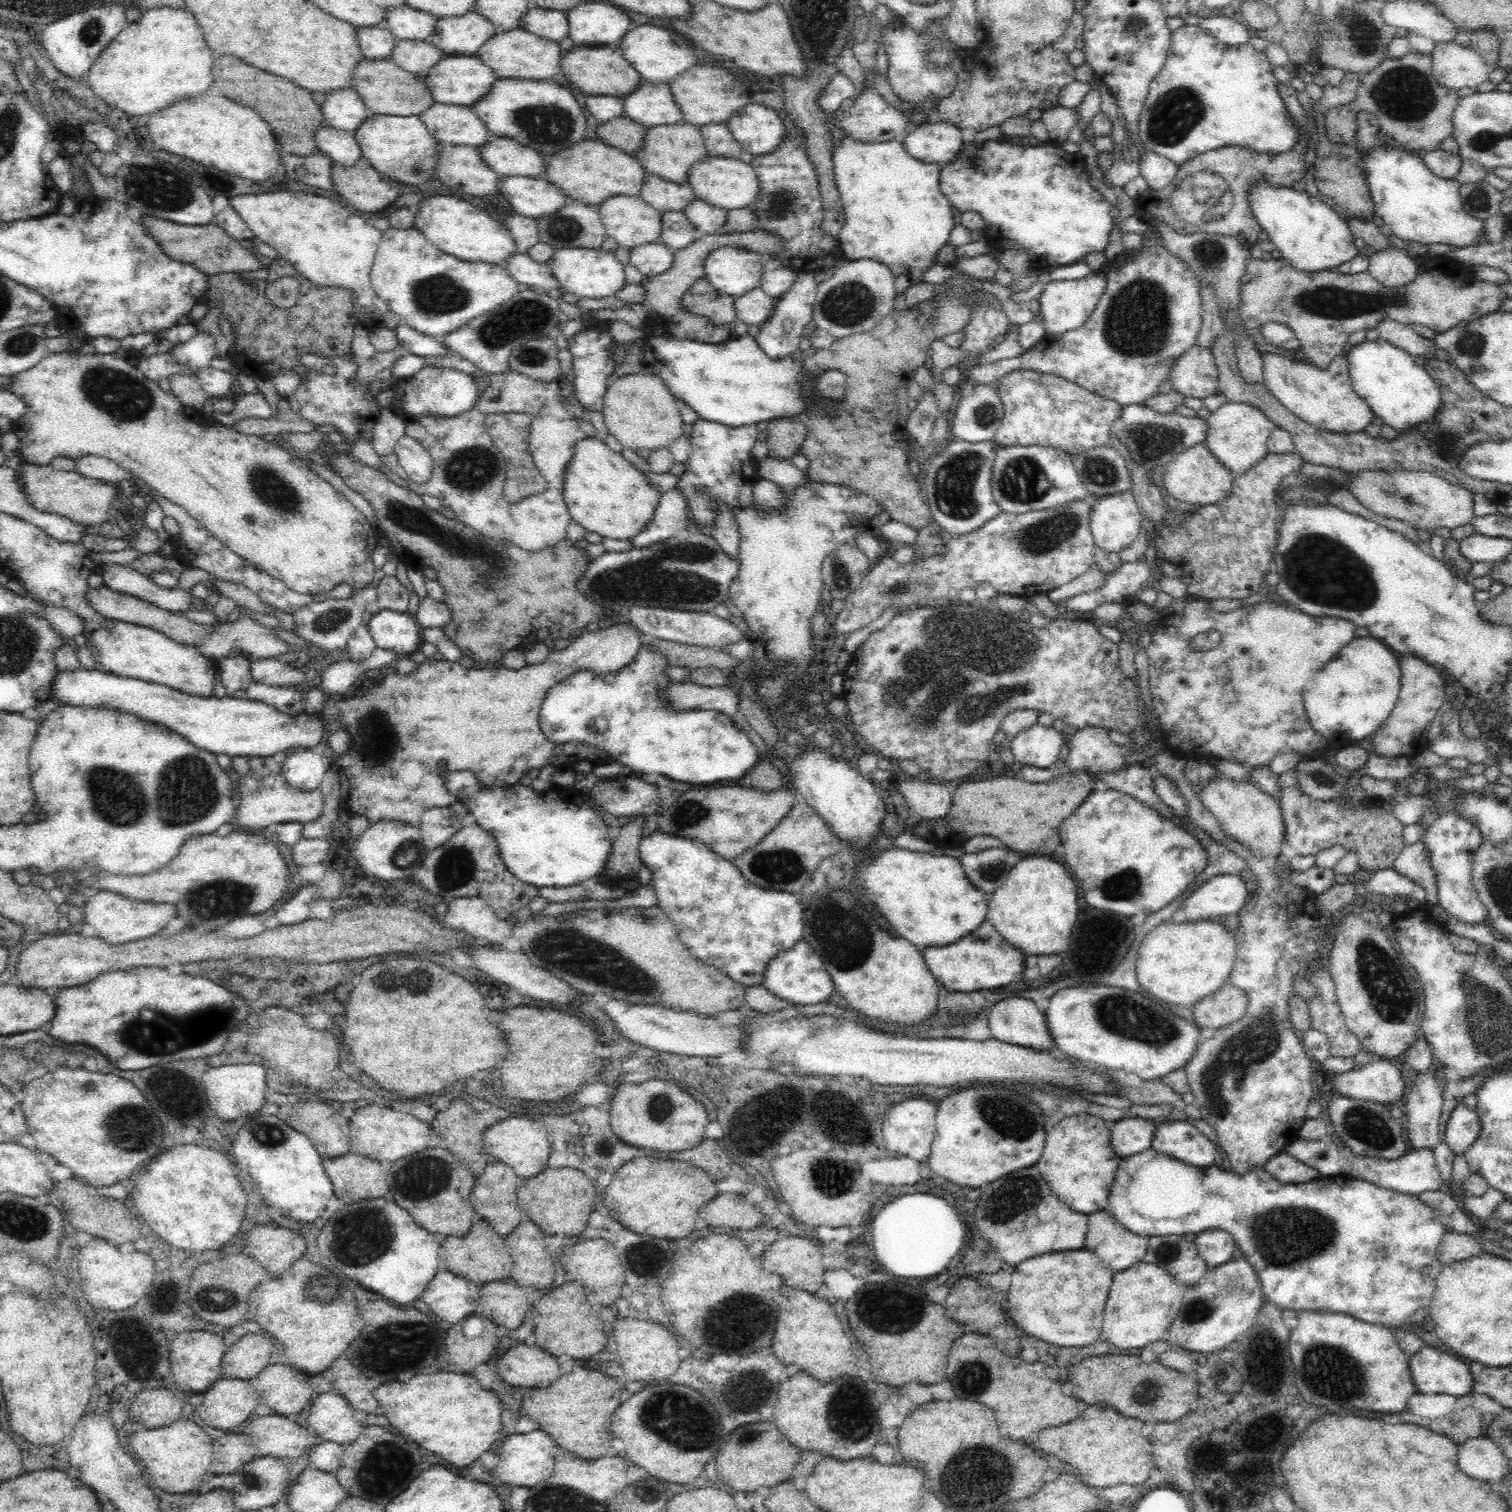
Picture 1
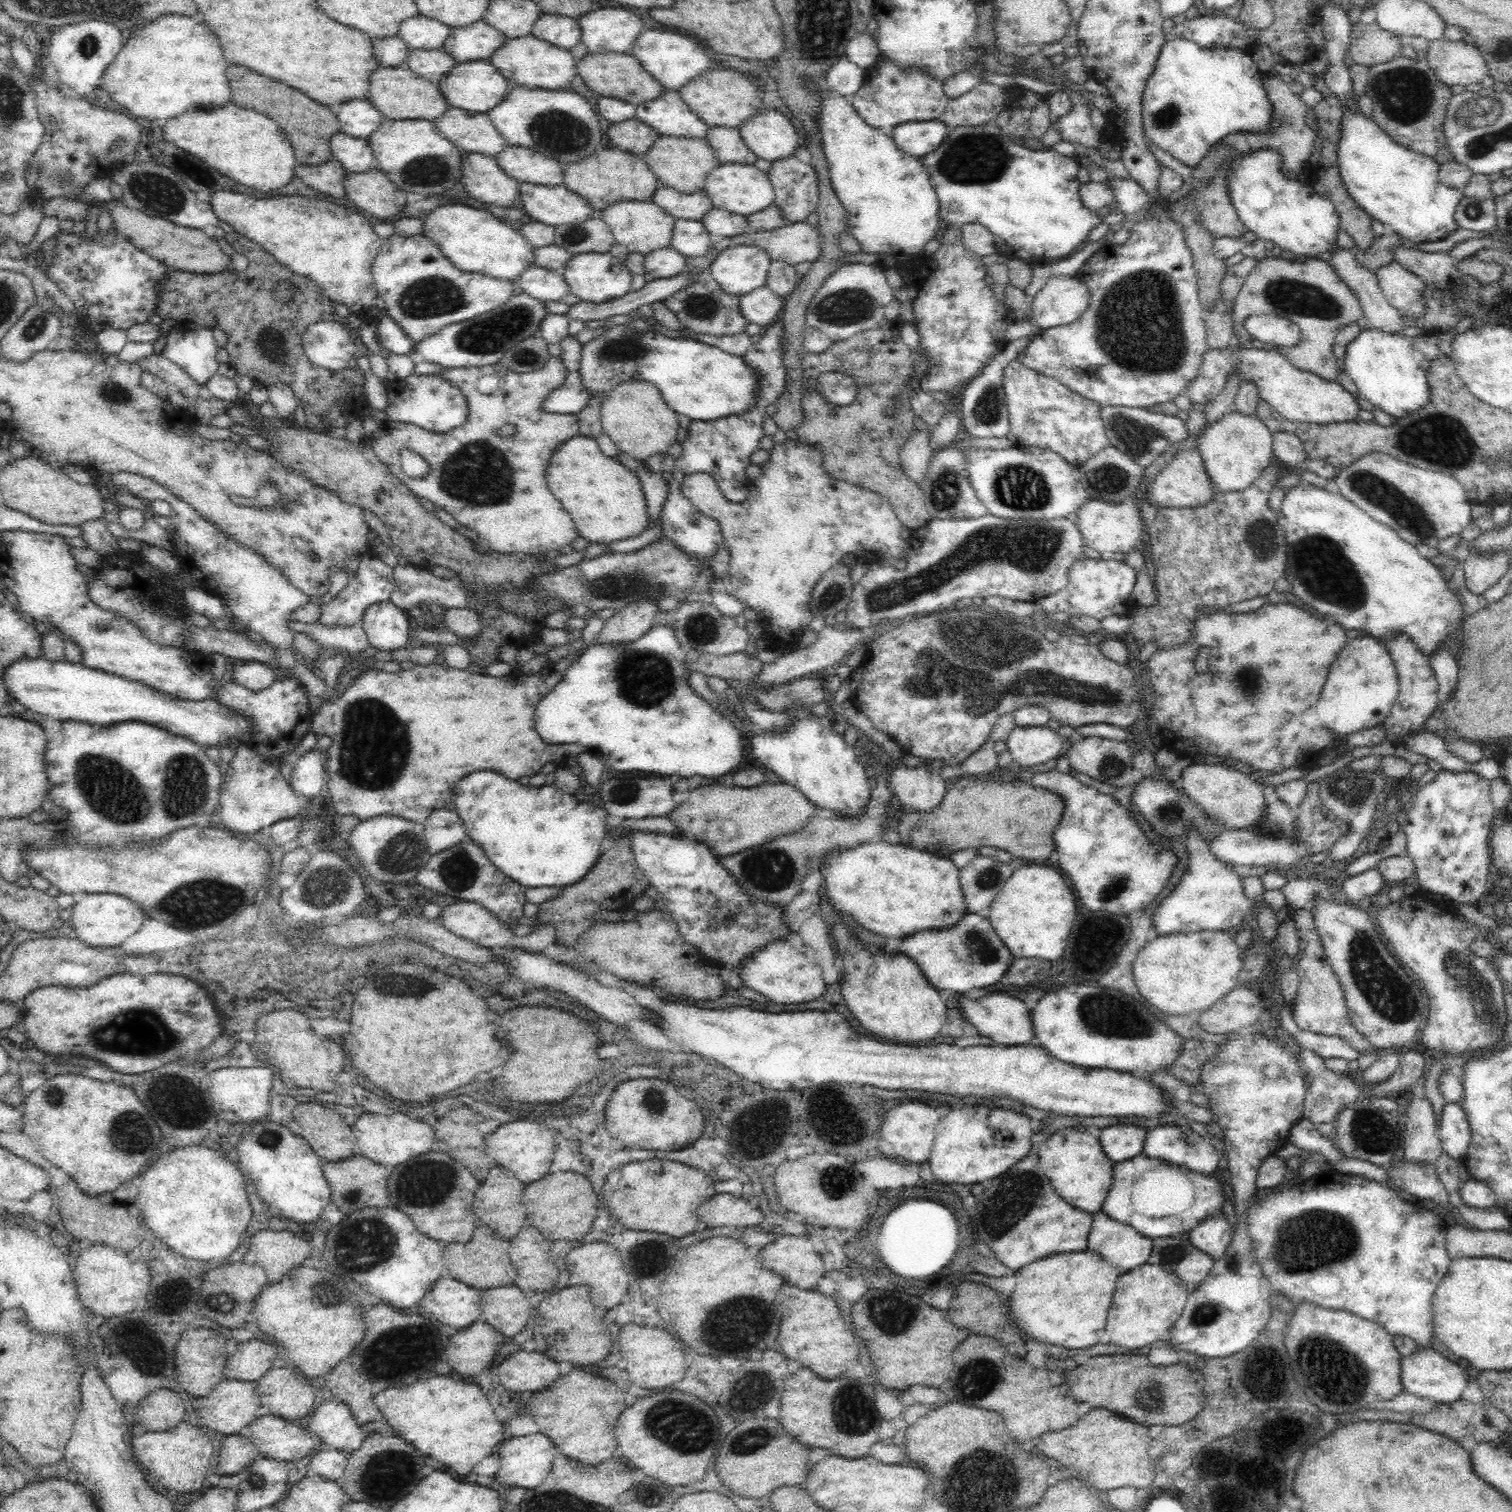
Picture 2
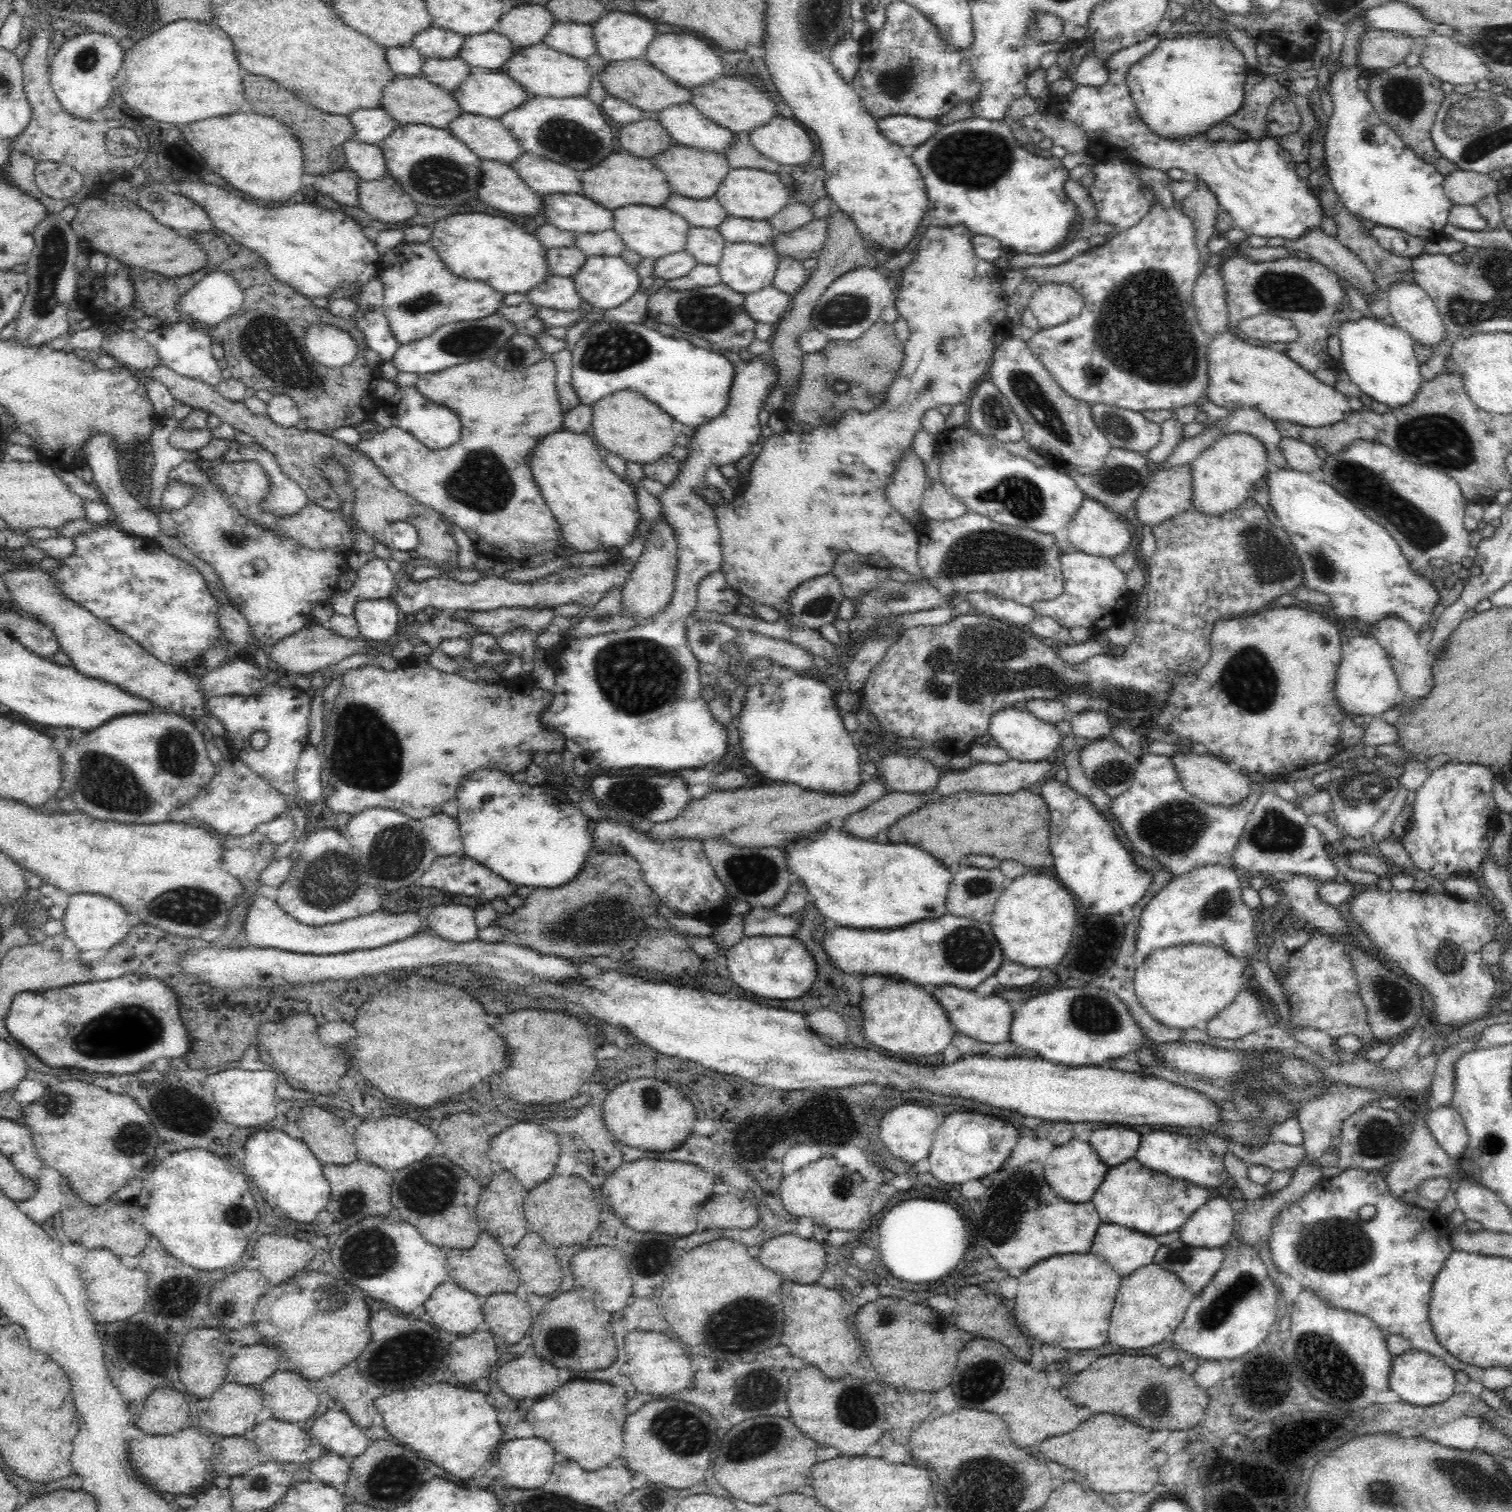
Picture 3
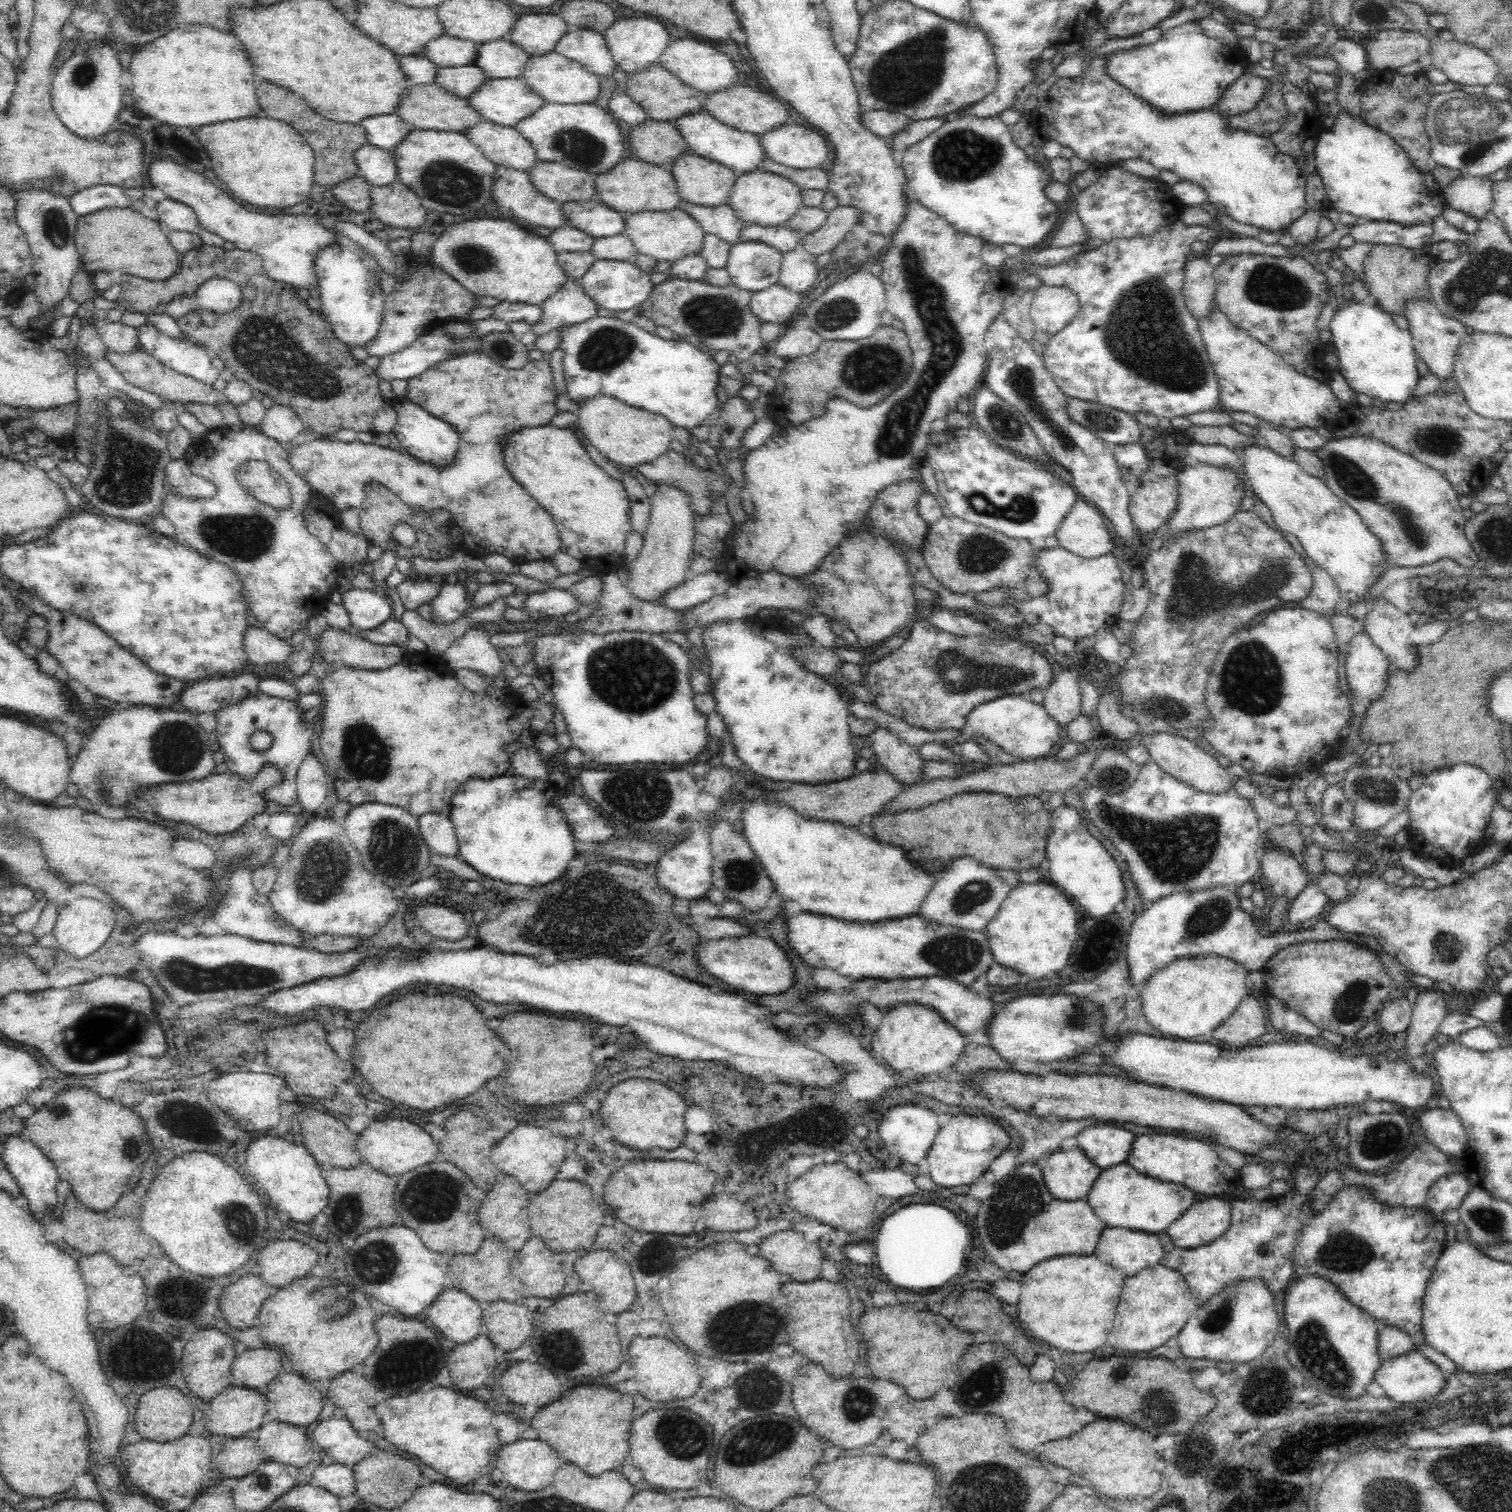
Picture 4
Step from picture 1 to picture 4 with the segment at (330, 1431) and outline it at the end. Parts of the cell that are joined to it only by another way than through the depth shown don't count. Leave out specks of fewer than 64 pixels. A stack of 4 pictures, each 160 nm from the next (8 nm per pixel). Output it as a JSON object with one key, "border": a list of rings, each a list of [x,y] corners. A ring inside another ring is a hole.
{"border":[[[333,1416],[314,1428],[313,1438],[334,1463],[352,1467],[368,1458],[375,1448],[374,1440],[363,1440],[343,1416]],[[372,1444],[372,1446],[370,1446]]]}

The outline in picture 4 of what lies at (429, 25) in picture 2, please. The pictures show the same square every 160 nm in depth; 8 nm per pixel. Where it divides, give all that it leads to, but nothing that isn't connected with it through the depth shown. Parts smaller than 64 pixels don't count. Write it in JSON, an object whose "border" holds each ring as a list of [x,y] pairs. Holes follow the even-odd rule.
{"border":[[[446,34],[428,41],[425,55],[437,66],[457,67],[474,64],[478,44]]]}

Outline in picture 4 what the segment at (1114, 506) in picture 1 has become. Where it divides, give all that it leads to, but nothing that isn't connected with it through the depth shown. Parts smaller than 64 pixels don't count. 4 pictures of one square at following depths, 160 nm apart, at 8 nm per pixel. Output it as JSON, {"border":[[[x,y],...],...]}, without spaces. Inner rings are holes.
{"border":[[[1078,498],[1072,504],[1072,508],[1064,516],[1064,520],[1060,522],[1054,535],[1058,539],[1058,545],[1062,548],[1087,559],[1111,553],[1116,545],[1112,540],[1112,535],[1108,534],[1102,513],[1092,503],[1087,503],[1082,498]]]}

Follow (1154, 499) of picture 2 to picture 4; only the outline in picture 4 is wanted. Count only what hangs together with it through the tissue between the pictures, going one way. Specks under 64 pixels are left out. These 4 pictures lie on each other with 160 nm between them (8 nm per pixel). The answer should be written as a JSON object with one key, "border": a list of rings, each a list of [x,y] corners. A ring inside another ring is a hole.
{"border":[[[1175,475],[1155,478],[1140,485],[1131,496],[1129,513],[1141,534],[1160,528],[1178,506],[1178,481]]]}

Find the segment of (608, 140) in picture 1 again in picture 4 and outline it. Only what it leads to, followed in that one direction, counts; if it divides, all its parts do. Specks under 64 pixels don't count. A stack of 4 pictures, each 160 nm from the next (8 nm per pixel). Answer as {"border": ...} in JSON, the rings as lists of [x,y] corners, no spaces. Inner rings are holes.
{"border":[[[646,119],[630,132],[630,146],[638,159],[671,170],[672,163],[690,151],[679,128],[672,121]]]}

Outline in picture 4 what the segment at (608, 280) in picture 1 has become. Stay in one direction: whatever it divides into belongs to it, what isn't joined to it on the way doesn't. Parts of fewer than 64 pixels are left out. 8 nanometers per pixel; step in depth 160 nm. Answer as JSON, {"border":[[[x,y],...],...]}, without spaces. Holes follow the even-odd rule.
{"border":[[[596,259],[579,282],[598,308],[619,313],[648,302],[648,297],[651,296],[652,289],[655,287],[650,280],[650,275],[651,273],[638,268],[633,262]]]}

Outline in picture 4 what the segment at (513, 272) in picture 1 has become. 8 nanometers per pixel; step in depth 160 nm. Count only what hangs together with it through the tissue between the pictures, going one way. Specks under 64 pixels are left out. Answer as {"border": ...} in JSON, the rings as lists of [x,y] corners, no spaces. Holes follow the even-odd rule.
{"border":[[[570,279],[541,306],[542,315],[531,326],[531,332],[538,338],[562,326],[592,320],[598,316],[598,309],[593,298],[584,292],[580,282]]]}

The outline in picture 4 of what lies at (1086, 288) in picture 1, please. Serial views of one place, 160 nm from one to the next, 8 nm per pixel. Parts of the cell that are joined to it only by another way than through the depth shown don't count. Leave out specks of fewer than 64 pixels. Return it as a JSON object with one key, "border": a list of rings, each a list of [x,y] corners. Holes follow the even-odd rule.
{"border":[[[1042,285],[1035,288],[1031,318],[1037,331],[1054,336],[1072,322],[1079,307],[1078,297],[1070,289]]]}

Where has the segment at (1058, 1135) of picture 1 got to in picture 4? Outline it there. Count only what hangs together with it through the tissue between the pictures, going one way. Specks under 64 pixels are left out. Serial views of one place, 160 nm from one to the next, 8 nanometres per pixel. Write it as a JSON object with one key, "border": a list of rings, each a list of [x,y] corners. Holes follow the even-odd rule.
{"border":[[[1080,1147],[1048,1154],[1041,1162],[1041,1170],[1050,1194],[1066,1201],[1084,1199],[1102,1172]]]}

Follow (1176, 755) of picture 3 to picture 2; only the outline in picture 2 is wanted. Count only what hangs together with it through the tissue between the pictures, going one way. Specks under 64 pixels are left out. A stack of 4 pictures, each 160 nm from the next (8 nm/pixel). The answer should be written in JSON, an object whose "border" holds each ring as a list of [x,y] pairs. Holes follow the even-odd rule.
{"border":[[[1190,764],[1180,774],[1181,790],[1196,805],[1228,829],[1244,829],[1261,822],[1266,800],[1263,787],[1253,782],[1246,773],[1218,764]]]}

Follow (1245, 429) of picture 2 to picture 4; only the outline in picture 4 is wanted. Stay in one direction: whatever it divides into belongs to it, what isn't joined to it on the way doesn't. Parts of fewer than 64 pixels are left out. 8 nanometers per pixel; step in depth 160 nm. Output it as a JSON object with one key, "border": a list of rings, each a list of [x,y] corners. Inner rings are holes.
{"border":[[[1198,465],[1178,468],[1175,474],[1178,481],[1178,506],[1160,528],[1143,534],[1143,542],[1155,549],[1166,541],[1188,531],[1210,529],[1226,522],[1233,514],[1240,511],[1242,498],[1249,493],[1249,486],[1242,485],[1232,469],[1212,465]]]}

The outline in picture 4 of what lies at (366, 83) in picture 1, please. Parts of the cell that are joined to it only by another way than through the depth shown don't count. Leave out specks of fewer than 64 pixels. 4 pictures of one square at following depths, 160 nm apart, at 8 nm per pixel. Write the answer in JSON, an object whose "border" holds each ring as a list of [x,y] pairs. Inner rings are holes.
{"border":[[[438,83],[429,85],[411,85],[401,98],[397,115],[407,122],[411,127],[420,130],[439,130],[448,132],[465,133],[467,130],[482,119],[480,113],[476,112],[468,100],[449,93]]]}

